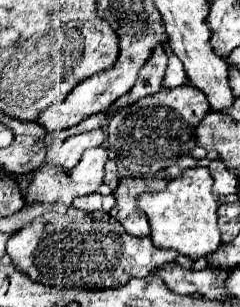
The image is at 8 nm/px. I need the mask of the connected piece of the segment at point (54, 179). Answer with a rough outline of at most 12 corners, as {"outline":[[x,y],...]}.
{"outline":[[88,149],[76,169],[42,167],[28,201],[70,205],[96,193],[108,149]]}

